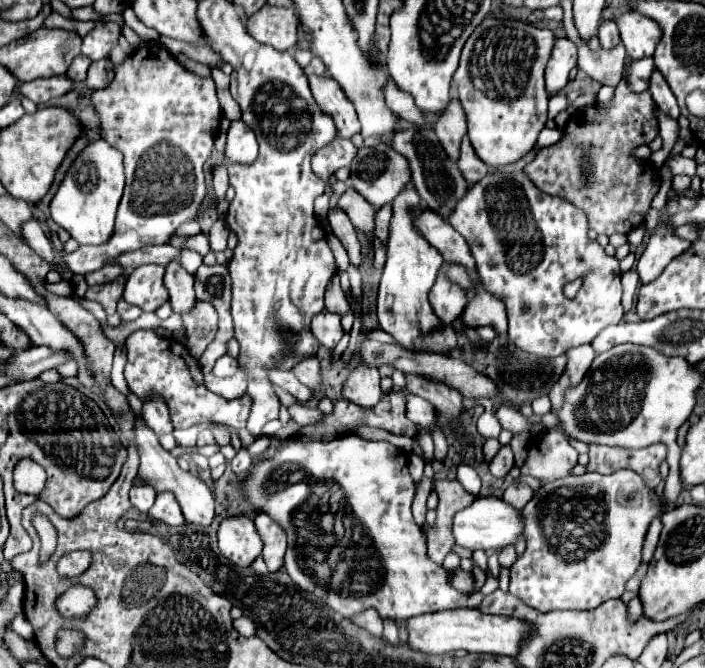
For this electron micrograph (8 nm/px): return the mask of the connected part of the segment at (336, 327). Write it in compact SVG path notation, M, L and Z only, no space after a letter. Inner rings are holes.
M320 313L312 319L312 335L320 341L320 345L324 345L326 349L334 349L336 343L342 339L344 329L340 325L340 315L334 313Z

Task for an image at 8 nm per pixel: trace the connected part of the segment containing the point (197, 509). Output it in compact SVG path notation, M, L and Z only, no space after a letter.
M134 415L134 423L132 423L130 431L134 433L134 445L140 453L140 471L138 471L136 479L140 479L146 485L152 485L156 491L172 491L176 495L176 501L182 507L184 519L188 523L208 527L214 519L214 497L210 493L210 487L204 481L200 481L198 477L194 477L190 471L182 471L178 467L176 459L166 449L162 449L156 433L152 433L152 429L148 429L148 425L144 425L142 417Z

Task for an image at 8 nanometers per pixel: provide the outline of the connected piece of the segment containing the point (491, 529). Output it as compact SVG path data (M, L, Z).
M488 495L478 497L472 505L458 511L454 515L454 537L456 545L468 547L472 551L476 549L504 549L508 545L516 545L520 537L524 537L524 517L518 509L512 509L504 499Z

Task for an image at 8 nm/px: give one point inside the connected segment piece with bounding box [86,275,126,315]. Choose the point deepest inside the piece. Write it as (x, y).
(109, 294)

